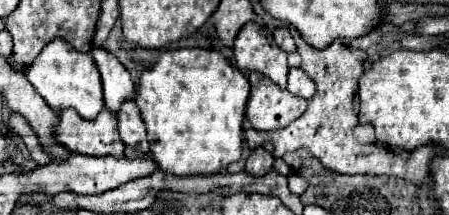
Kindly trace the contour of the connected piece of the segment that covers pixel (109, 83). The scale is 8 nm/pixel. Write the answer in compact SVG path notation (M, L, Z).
M93 49L91 51L97 69L103 79L103 93L105 93L105 107L113 113L121 109L121 103L125 99L133 99L135 85L131 81L129 71L119 63L117 57L113 57L105 49Z

